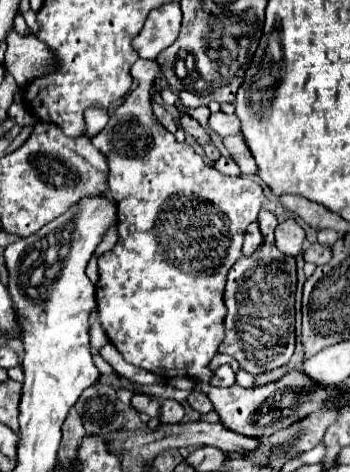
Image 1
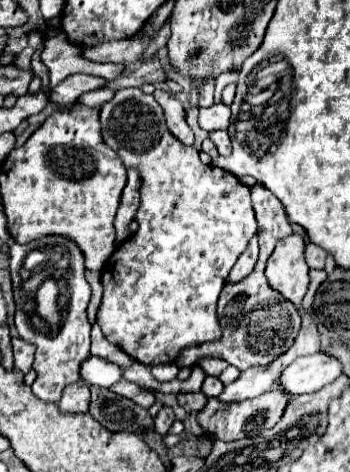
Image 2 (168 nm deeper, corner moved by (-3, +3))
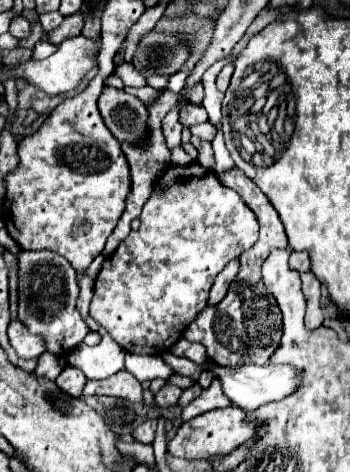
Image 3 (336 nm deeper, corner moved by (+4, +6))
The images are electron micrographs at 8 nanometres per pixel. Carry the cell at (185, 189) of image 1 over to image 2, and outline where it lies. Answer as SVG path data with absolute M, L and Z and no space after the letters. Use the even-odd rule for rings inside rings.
M123 88L117 90L115 96L103 104L101 108L101 126L103 126L103 138L105 142L123 158L127 168L137 168L141 172L143 178L143 186L141 186L141 206L139 212L135 216L135 220L139 222L139 230L125 240L109 258L109 262L103 268L103 302L99 306L97 312L97 324L101 326L101 332L105 334L105 338L113 344L117 344L125 354L129 354L131 358L135 358L141 364L147 366L155 366L155 364L171 364L175 362L175 358L179 356L179 352L185 346L191 344L201 344L201 342L211 342L211 340L219 340L221 338L221 326L217 320L217 300L221 294L221 288L225 286L225 278L229 276L231 268L235 266L237 258L243 254L243 250L247 248L249 240L257 234L257 220L255 220L255 212L251 206L251 190L249 186L241 184L233 174L215 168L215 166L207 166L199 160L199 154L193 146L183 146L165 126L165 118L163 118L163 110L157 104L157 100L153 96L143 94L139 88Z

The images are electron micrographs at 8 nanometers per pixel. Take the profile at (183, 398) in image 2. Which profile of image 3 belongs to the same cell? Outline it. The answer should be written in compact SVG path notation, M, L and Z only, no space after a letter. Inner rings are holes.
M164 385L158 391L158 395L156 395L156 403L158 403L158 407L170 407L170 405L176 405L180 395L182 395L180 387L176 387L176 385Z

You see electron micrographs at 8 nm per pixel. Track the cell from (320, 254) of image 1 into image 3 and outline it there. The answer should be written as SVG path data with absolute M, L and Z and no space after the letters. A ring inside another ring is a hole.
M294 251L290 255L290 267L304 273L304 271L310 271L310 255L308 251Z

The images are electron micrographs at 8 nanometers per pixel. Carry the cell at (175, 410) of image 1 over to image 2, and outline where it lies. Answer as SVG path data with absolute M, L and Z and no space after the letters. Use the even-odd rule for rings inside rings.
M163 406L163 408L159 410L159 414L155 416L155 432L161 434L161 436L165 436L165 434L169 432L169 428L171 428L173 422L175 422L173 410L171 410L169 406Z

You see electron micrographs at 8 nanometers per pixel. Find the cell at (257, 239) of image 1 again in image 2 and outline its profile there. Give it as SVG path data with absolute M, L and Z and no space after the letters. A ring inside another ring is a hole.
M255 236L255 238L251 238L251 242L249 242L247 250L239 256L237 264L233 266L231 274L227 276L227 282L229 282L229 284L233 284L233 282L243 280L243 278L253 270L255 262L257 262L257 254L259 254L259 246L257 246L257 236Z

